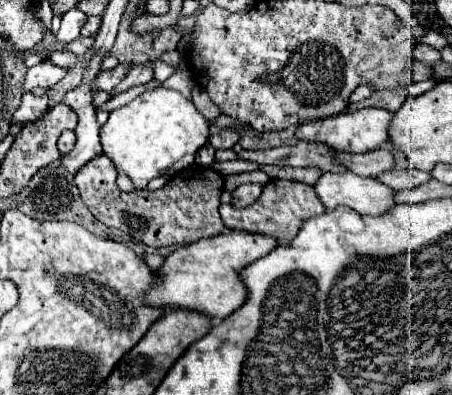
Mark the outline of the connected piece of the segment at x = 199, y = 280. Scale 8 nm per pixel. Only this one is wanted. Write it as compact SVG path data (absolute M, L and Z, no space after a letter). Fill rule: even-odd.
M225 231L209 239L199 239L187 247L179 247L165 259L159 271L159 281L151 287L151 293L147 293L147 305L175 305L181 309L197 309L213 319L225 319L249 297L247 287L243 287L245 283L241 279L241 271L255 259L265 257L275 247L275 237L247 231Z

